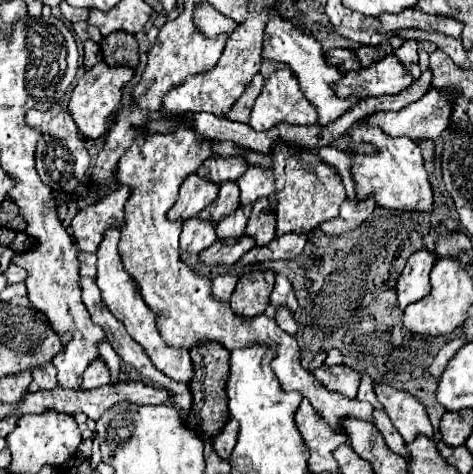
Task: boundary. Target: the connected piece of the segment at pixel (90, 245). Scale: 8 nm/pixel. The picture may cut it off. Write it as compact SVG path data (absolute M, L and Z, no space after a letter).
M119 186L113 194L97 204L85 206L73 218L69 230L81 252L95 252L103 240L103 232L111 226L123 224L123 204L129 198L129 188Z

